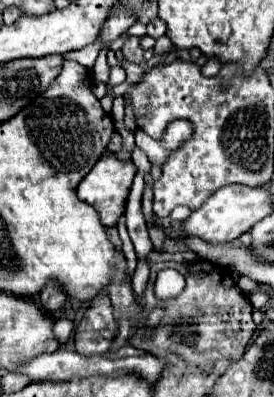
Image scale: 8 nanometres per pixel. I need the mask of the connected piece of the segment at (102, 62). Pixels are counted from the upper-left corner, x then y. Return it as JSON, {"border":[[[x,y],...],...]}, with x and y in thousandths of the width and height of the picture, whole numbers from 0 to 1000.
{"border":[[[383,121],[365,128],[347,161],[332,174],[332,184],[347,202],[361,202],[391,212],[391,219],[398,222],[391,224],[391,237],[405,237],[409,222],[398,214],[401,166],[391,159],[391,134],[394,128],[383,126]]]}

